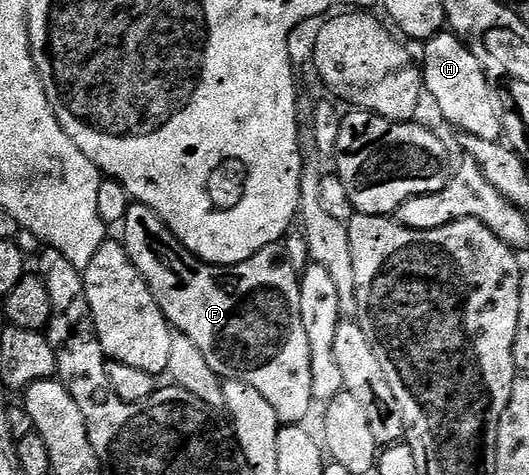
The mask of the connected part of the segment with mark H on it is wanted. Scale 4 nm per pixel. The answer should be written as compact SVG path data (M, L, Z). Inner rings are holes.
M440 33L426 40L421 55L421 70L426 94L431 95L439 111L458 130L466 135L481 137L485 141L499 139L503 126L499 111L495 108L495 95L483 71L483 66L473 57L471 50L454 33Z

